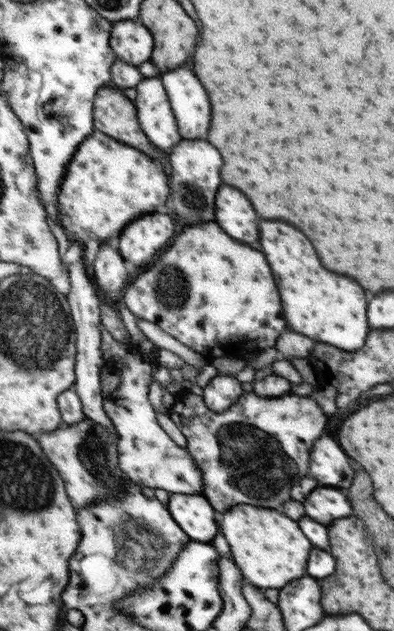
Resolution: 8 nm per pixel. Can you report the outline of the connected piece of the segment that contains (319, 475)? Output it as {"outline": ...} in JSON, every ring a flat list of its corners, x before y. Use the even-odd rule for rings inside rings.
{"outline":[[324,437,316,443,316,451,312,451,312,477,316,481,330,487,350,487,354,475,346,453,334,439]]}

